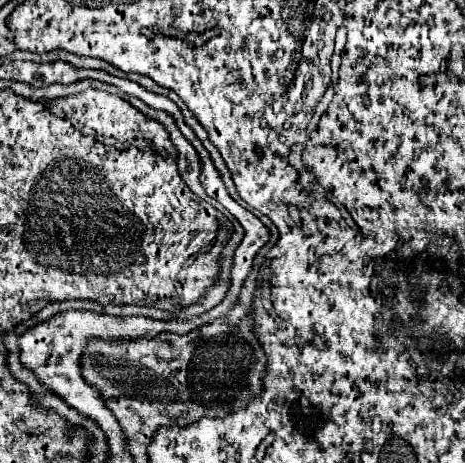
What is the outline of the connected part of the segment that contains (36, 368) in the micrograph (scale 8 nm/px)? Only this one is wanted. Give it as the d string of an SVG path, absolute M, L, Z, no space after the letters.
M62 311L56 313L54 317L36 323L34 327L28 327L26 331L18 333L18 347L20 347L20 363L30 369L36 379L40 383L44 383L46 389L50 389L52 393L56 393L62 401L66 401L68 407L76 409L80 415L86 415L90 419L96 421L96 425L104 431L106 443L112 445L116 441L116 435L120 435L122 431L118 431L118 421L110 415L110 411L106 411L106 405L102 403L102 399L98 399L98 391L94 391L92 387L86 387L86 383L82 383L82 375L78 375L78 355L82 355L82 347L86 347L86 339L90 335L98 335L102 339L106 337L126 337L126 333L122 333L122 325L126 323L126 317L118 317L118 315L106 315L106 313L94 313L94 311Z

